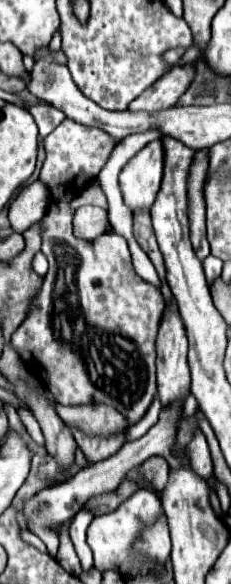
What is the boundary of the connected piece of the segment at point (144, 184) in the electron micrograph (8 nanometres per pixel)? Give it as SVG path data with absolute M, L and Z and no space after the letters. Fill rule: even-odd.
M155 139L143 147L119 175L121 193L129 209L151 207L163 177L163 141Z

